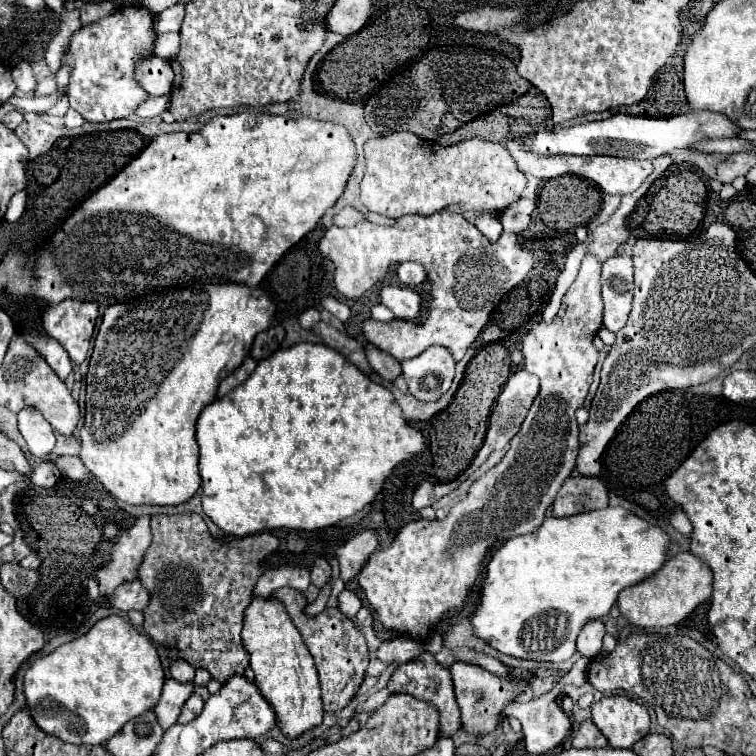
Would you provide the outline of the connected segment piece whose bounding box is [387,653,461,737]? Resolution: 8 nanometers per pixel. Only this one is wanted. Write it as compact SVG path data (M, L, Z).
M423 653L417 661L409 661L397 667L397 671L393 673L387 689L391 693L409 693L421 701L433 703L439 711L439 735L441 737L453 737L459 729L461 729L461 719L459 719L459 705L455 701L455 693L453 693L453 681L451 681L451 673L447 671L447 667L439 665L431 653Z

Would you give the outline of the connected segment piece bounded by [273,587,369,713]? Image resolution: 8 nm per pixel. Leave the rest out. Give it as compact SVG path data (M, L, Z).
M283 587L283 589L275 591L273 595L279 601L283 601L285 609L291 615L293 623L297 625L309 653L315 659L319 679L321 679L321 695L323 695L325 711L327 713L341 711L355 697L355 693L359 691L359 687L365 679L365 669L367 669L367 663L369 663L369 649L367 649L363 633L339 609L327 609L323 615L319 615L315 619L307 619L303 615L305 597L291 587Z

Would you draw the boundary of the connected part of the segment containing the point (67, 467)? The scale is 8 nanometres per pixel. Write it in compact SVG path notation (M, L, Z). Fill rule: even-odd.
M69 455L57 457L57 459L55 459L55 465L57 465L57 469L59 469L65 477L69 477L69 479L73 479L73 481L85 481L85 479L89 477L89 471L87 471L87 467L81 463L79 457L69 457Z

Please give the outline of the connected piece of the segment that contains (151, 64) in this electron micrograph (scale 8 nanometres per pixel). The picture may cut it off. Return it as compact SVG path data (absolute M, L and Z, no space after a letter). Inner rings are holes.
M153 55L151 59L139 63L135 79L139 79L139 85L150 96L162 96L172 91L174 72L167 59Z

